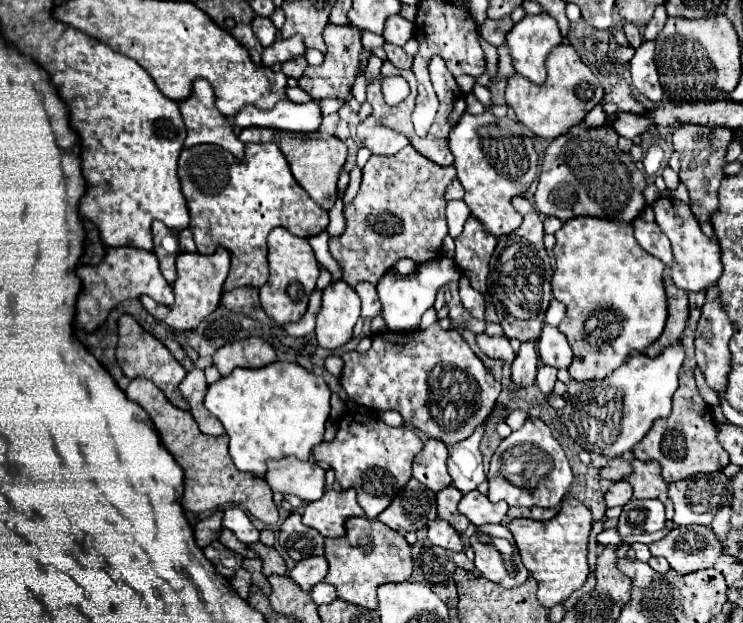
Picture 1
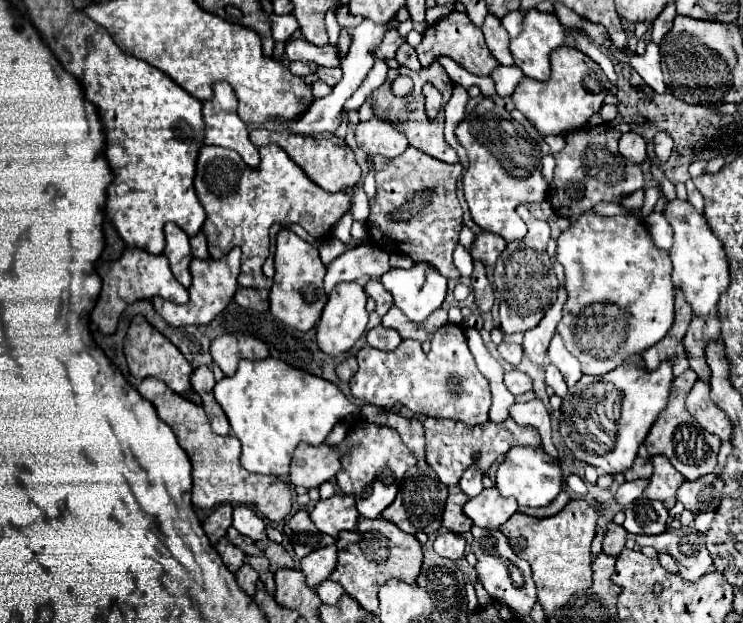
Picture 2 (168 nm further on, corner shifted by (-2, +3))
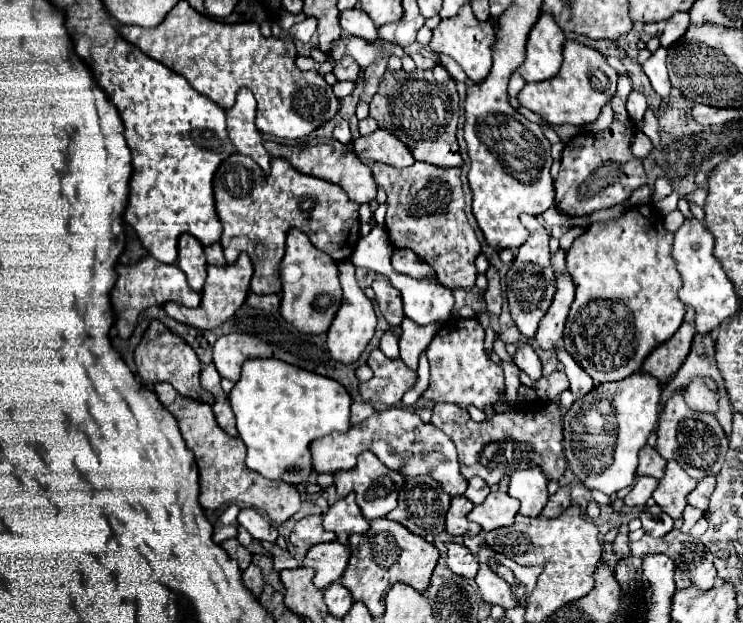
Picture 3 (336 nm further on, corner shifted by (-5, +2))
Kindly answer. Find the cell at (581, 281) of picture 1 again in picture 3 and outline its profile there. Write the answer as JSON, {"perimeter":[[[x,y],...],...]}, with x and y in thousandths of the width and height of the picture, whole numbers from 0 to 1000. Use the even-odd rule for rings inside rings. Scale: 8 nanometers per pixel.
{"perimeter":[[[863,327],[844,337],[838,347],[803,356],[787,376],[774,382],[763,404],[763,437],[774,453],[774,482],[769,488],[758,552],[774,581],[801,610],[801,616],[830,613],[863,594],[868,571],[900,546],[919,517],[922,491],[914,485],[911,469],[919,459],[908,417],[903,414],[906,376],[895,369],[892,347],[879,327]]]}

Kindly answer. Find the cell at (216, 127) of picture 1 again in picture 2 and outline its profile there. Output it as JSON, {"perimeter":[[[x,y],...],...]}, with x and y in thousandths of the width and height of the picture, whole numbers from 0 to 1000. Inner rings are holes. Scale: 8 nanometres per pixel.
{"perimeter":[[[288,133],[285,156],[275,162],[272,188],[277,201],[275,233],[307,236],[323,246],[323,252],[336,268],[347,268],[347,239],[334,223],[331,197],[318,181],[318,156],[307,133]]]}

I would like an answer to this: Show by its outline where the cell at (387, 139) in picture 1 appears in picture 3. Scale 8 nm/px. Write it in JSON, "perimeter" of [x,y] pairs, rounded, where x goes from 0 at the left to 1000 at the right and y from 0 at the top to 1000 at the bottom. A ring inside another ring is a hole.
{"perimeter":[[[505,209],[497,218],[475,225],[475,244],[489,260],[515,260],[532,270],[548,270],[559,260],[553,244],[521,209]]]}

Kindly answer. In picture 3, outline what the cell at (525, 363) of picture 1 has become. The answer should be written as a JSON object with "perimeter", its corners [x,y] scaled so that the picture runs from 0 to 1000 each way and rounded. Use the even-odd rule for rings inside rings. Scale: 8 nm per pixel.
{"perimeter":[[[752,398],[750,404],[742,408],[742,427],[747,433],[750,469],[747,469],[744,488],[739,491],[736,504],[728,510],[725,530],[720,536],[720,546],[725,549],[725,555],[731,562],[744,562],[750,555],[750,549],[755,546],[760,510],[763,510],[763,501],[766,501],[769,485],[774,478],[774,456],[771,456],[769,443],[763,440],[760,401],[758,398]]]}

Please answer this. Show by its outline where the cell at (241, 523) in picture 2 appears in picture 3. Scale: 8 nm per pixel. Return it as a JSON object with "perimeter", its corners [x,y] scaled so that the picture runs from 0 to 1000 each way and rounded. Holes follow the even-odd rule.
{"perimeter":[[[327,815],[322,822],[322,841],[330,844],[335,851],[335,857],[343,867],[359,867],[359,870],[370,870],[373,867],[373,851],[370,844],[365,844],[346,819],[341,815]]]}

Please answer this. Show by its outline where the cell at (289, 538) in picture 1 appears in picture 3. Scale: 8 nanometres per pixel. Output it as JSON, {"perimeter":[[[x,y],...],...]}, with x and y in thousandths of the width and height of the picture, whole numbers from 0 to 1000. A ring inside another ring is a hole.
{"perimeter":[[[410,828],[405,831],[394,854],[392,854],[392,873],[397,876],[400,889],[402,892],[410,892],[413,883],[421,876],[421,873],[429,873],[429,870],[445,870],[451,867],[451,857],[448,854],[437,854],[435,844],[432,844],[432,828]]]}

